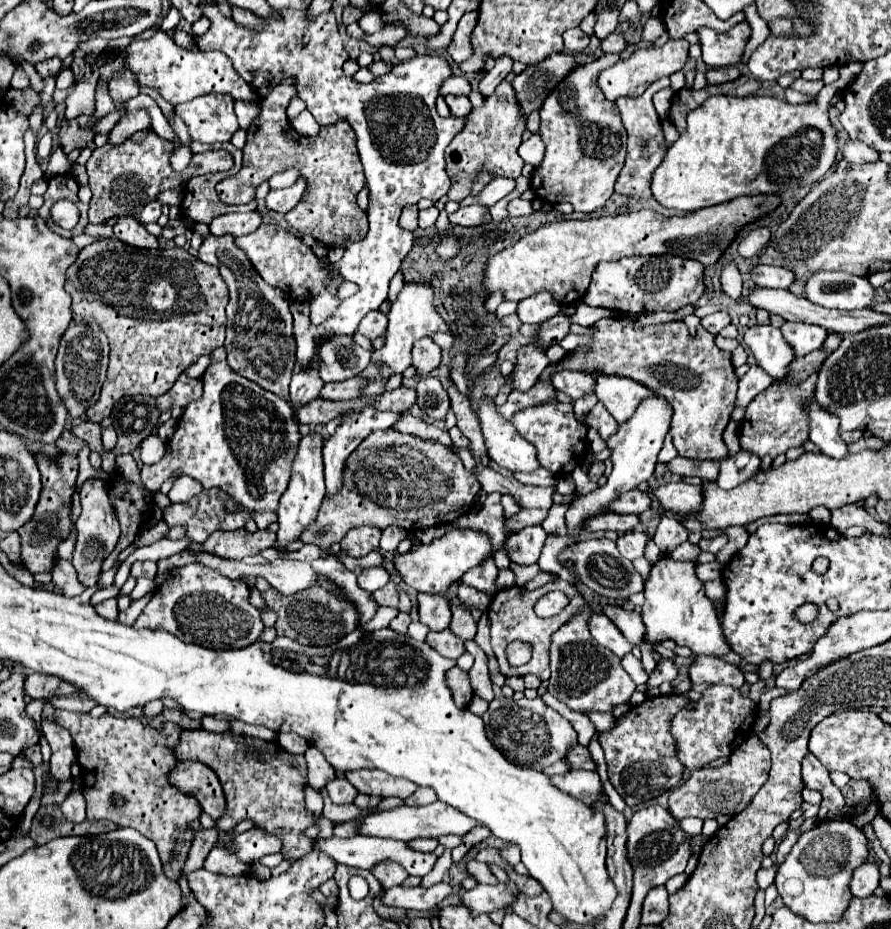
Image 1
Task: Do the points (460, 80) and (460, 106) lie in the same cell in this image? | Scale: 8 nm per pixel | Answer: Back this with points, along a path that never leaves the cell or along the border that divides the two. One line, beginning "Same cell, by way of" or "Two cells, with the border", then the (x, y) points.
Two cells, with the border (443, 96), (449, 94), (468, 96)

